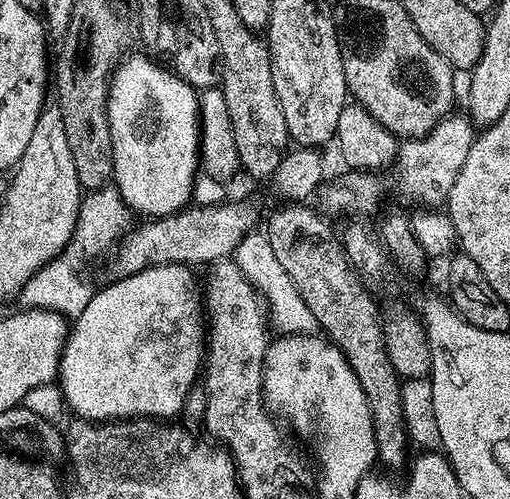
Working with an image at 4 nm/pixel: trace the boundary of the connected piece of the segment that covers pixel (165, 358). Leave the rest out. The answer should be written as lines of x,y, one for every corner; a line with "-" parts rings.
155,264
152,268
146,268
141,270
137,274
132,276
125,276
122,278
115,278
110,281
112,284
108,288
103,288
94,293
89,302
89,306
85,306
85,310
81,310
79,316
74,317
73,323
70,325
69,331
67,333
67,344
63,348
63,357
59,363
59,375
57,377
58,387
63,387
63,396
67,399
67,404
69,407
75,411
74,415
80,420
90,420
92,422
118,422
121,420
133,420
136,418
150,418
156,422
167,422
172,418
175,418
175,415
178,417
183,410
183,403
185,398
189,394
189,390
193,387
196,387
197,381
195,380
199,376
199,367
202,366
203,360
205,364
205,296
202,291
200,292
183,292
179,288
175,288
175,280
173,280
173,270
171,270
171,264

